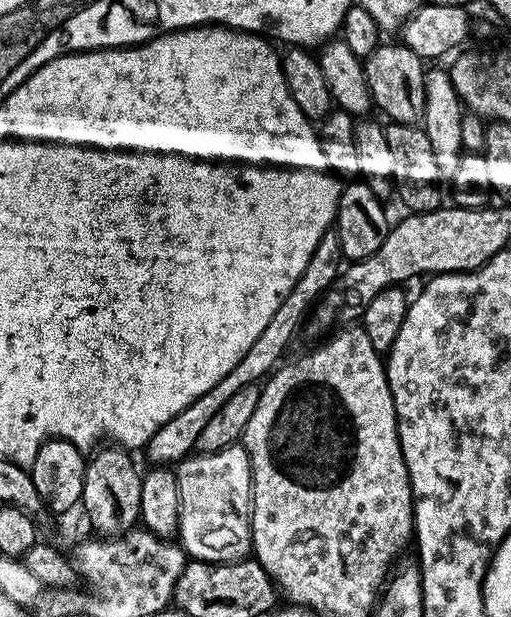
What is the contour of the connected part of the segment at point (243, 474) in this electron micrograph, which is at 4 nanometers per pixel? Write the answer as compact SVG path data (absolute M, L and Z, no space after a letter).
M241 442L216 453L191 453L177 464L180 525L177 538L191 560L235 563L252 551L250 528L250 455Z

